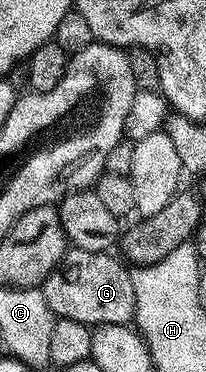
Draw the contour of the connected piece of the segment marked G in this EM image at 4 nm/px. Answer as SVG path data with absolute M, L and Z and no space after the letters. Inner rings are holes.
M72 247L51 275L44 278L43 291L50 311L57 317L74 319L78 323L97 325L127 325L135 318L136 300L129 266L111 252L91 253Z

